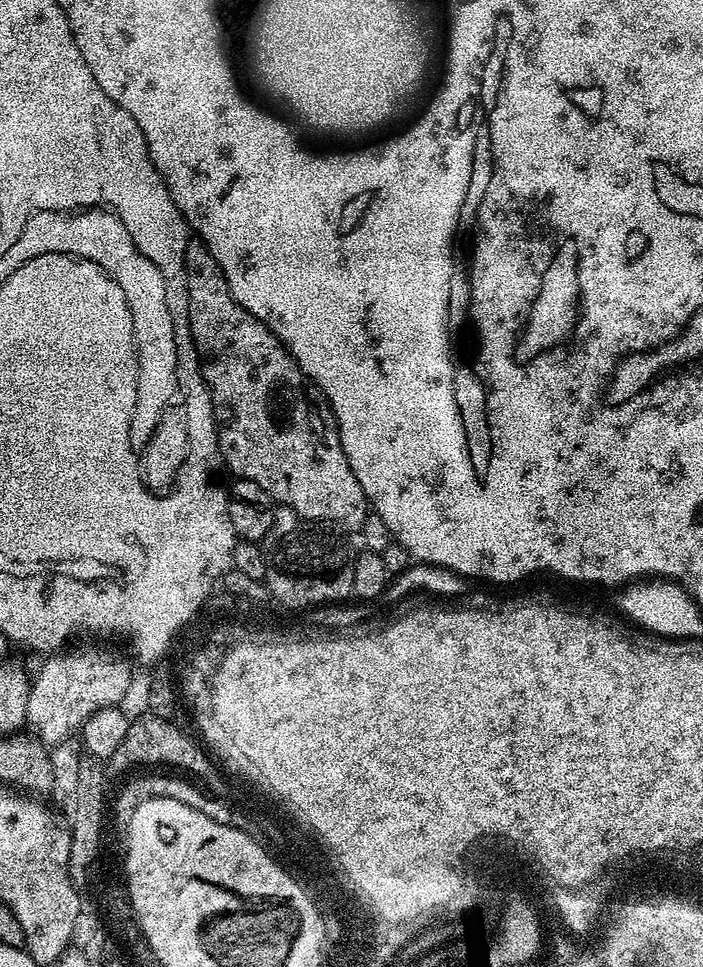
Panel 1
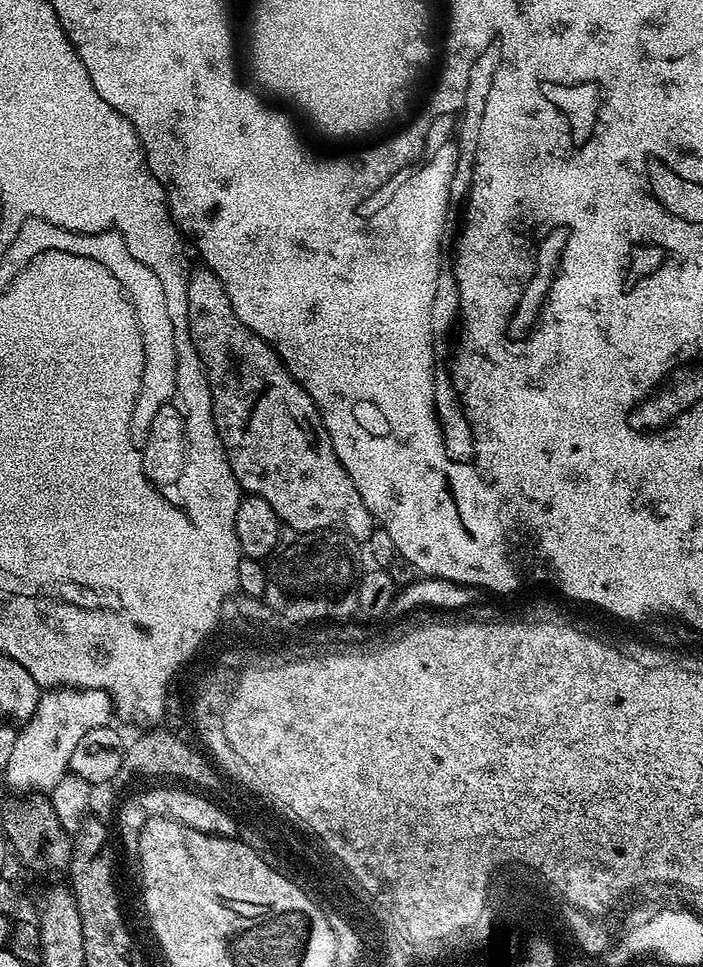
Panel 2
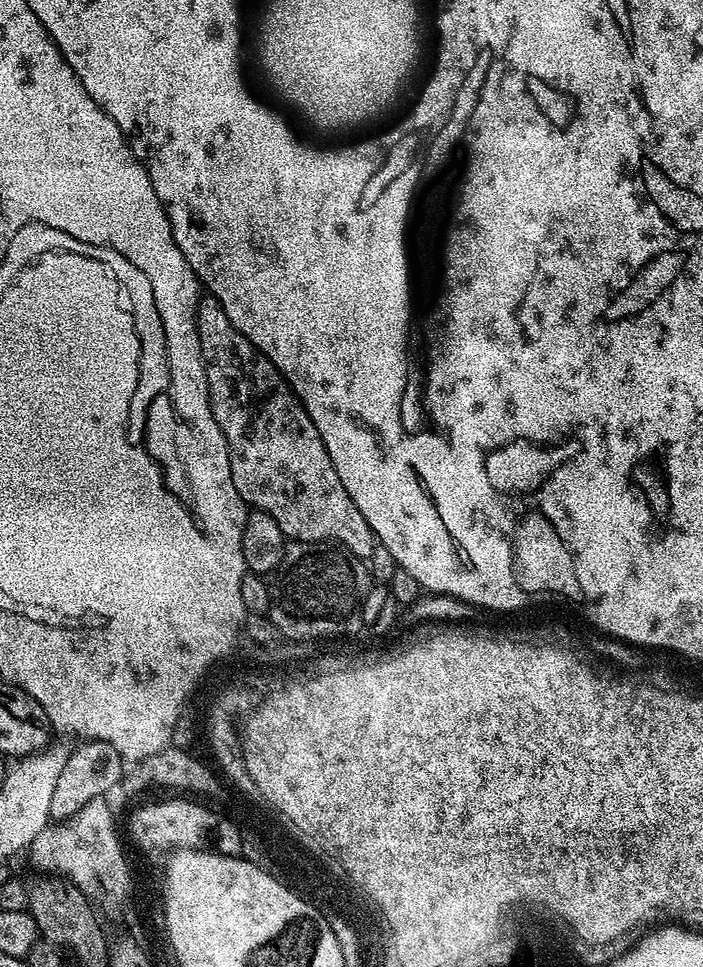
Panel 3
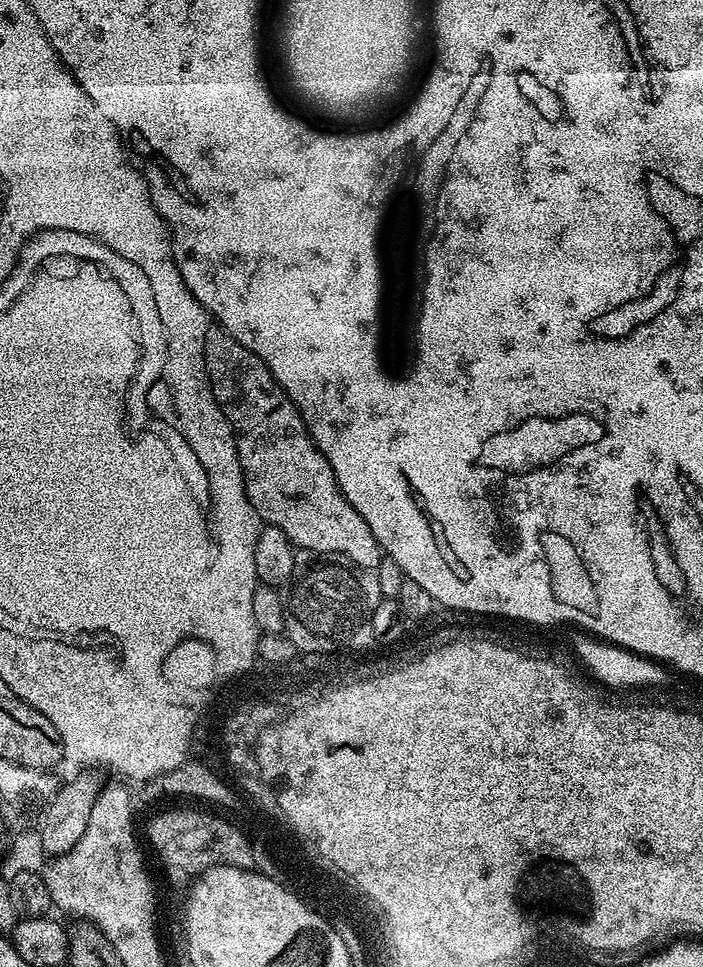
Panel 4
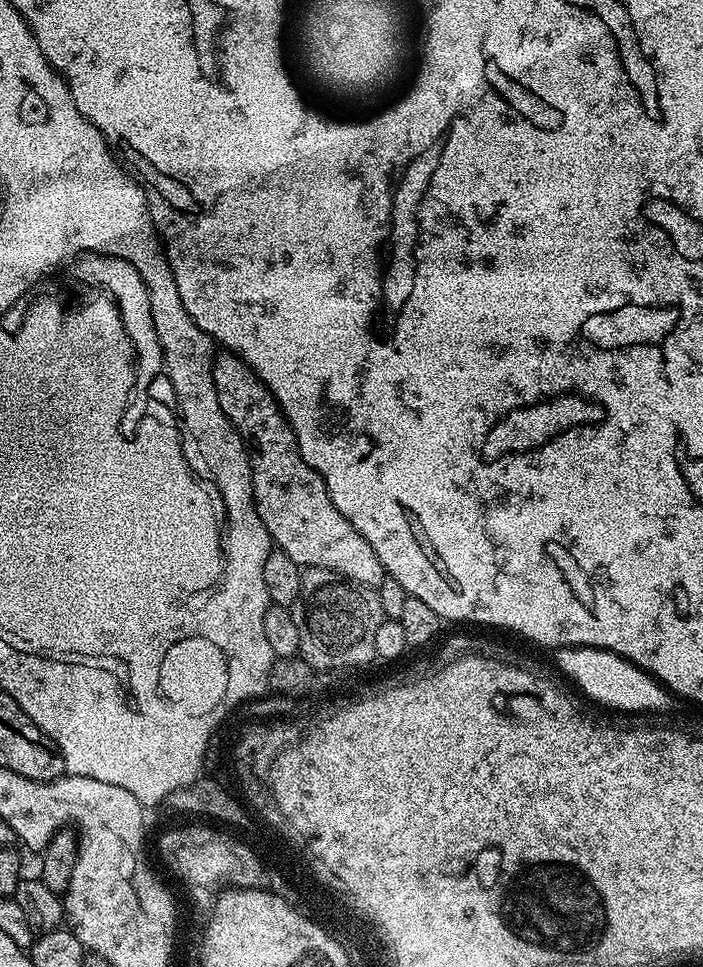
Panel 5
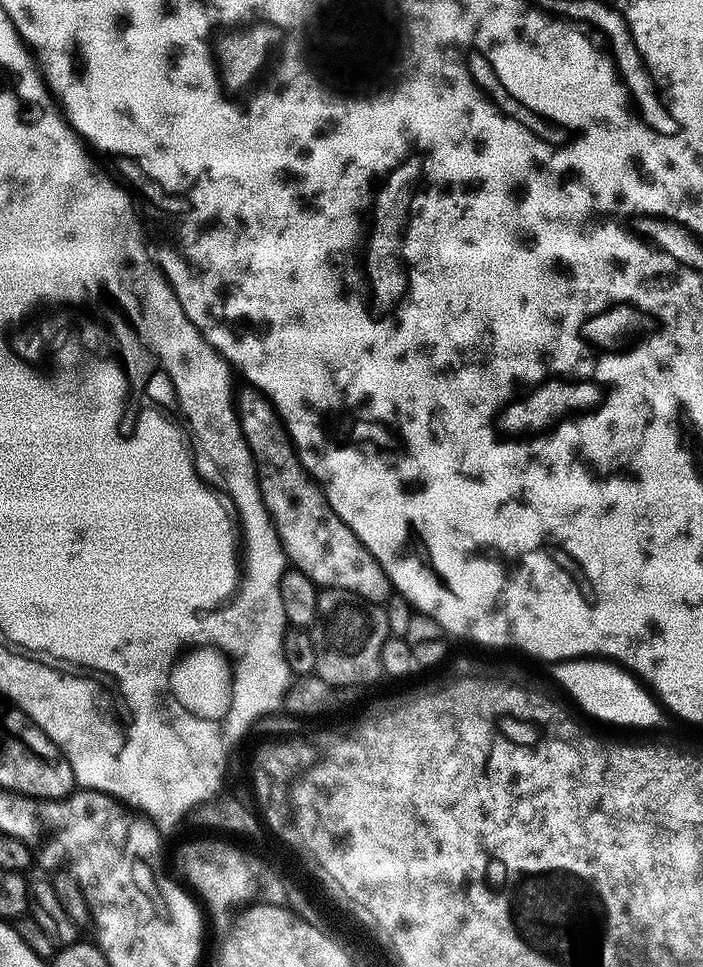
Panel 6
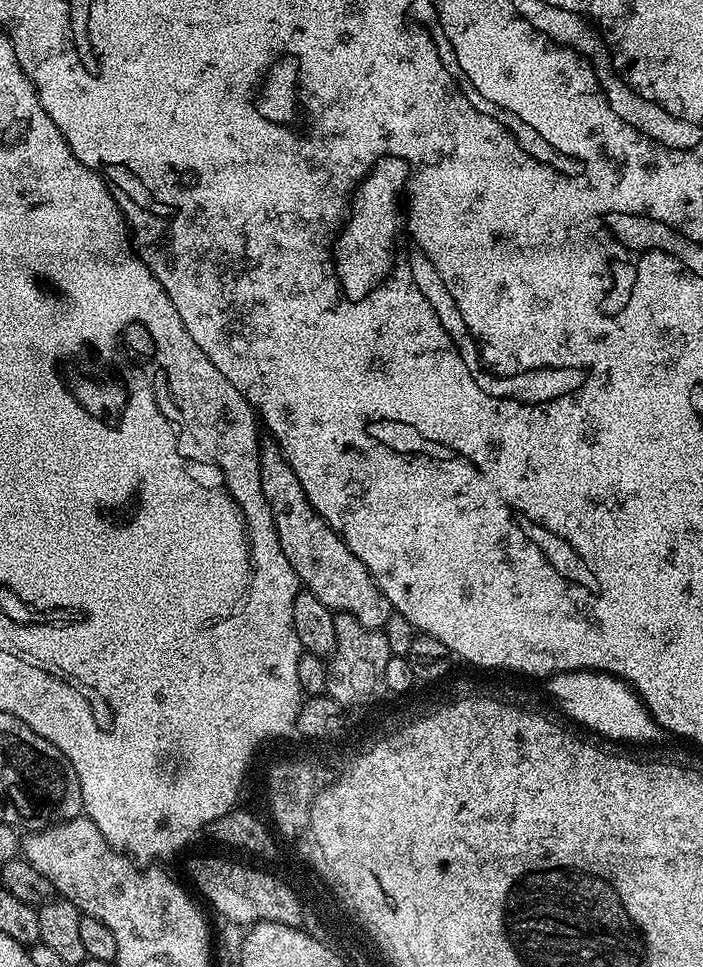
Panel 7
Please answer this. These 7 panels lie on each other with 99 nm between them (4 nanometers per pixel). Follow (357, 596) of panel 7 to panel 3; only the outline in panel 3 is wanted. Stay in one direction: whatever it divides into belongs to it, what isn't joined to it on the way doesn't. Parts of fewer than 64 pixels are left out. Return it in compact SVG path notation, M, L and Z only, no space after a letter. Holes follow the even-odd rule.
M204 294L204 297L200 300L200 305L198 305L197 308L195 305L194 333L200 343L202 358L204 359L204 369L206 370L206 378L208 379L210 410L214 414L214 422L218 426L218 430L222 430L222 434L228 443L230 474L232 475L232 481L238 490L240 499L244 501L245 505L251 506L253 509L270 514L270 518L274 518L274 522L278 522L278 526L289 541L323 540L325 542L339 542L352 553L353 557L371 557L374 547L373 530L366 522L366 518L362 518L362 510L358 510L358 506L354 506L350 494L346 494L346 486L342 486L342 478L338 478L338 470L334 470L334 462L330 462L330 454L326 450L326 446L322 442L322 438L310 418L310 414L306 414L306 410L300 405L300 399L298 399L295 392L292 391L292 385L289 384L288 381L284 379L284 375L282 375L267 358L257 352L251 342L234 327L228 315L224 313L224 307L222 307L219 300L211 294Z

